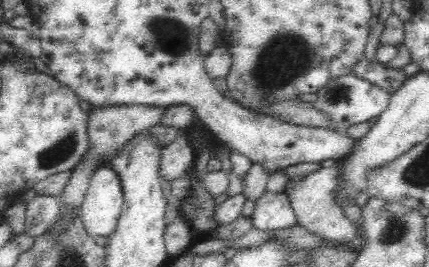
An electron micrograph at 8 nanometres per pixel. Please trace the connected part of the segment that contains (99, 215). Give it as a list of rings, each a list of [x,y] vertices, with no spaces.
[[[107,161],[92,175],[89,190],[81,205],[80,220],[91,238],[107,238],[115,231],[120,218],[123,189]]]

